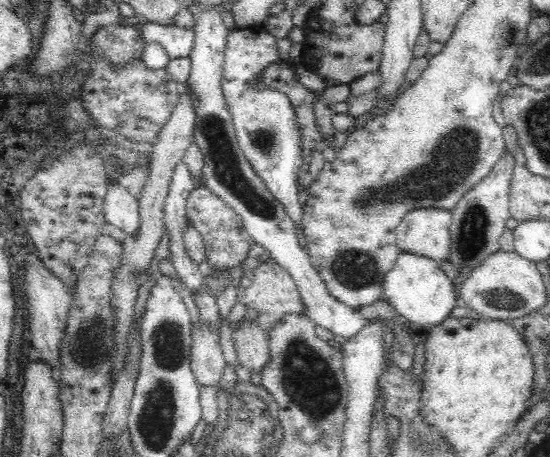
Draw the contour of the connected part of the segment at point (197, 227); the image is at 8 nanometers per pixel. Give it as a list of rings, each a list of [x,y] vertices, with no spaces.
[[[205,186],[196,189],[190,194],[186,202],[186,215],[191,223],[191,230],[195,230],[195,234],[203,237],[203,246],[206,250],[206,261],[214,268],[233,269],[241,265],[241,261],[247,257],[251,245],[253,244],[250,235],[246,232],[242,218],[231,209],[223,200],[220,200],[215,194],[211,193]]]

